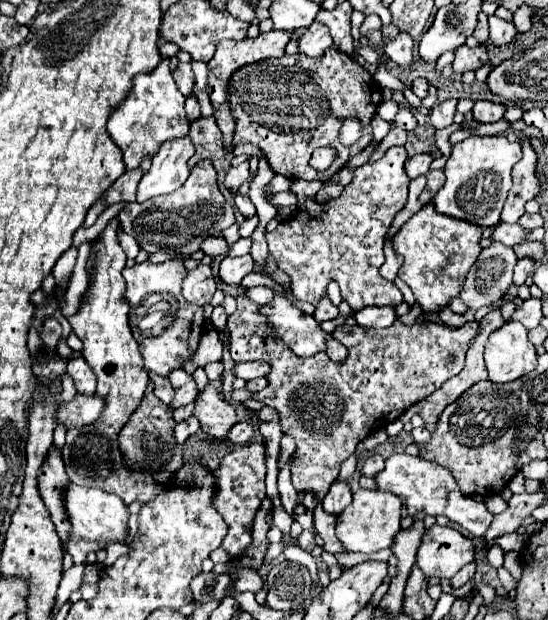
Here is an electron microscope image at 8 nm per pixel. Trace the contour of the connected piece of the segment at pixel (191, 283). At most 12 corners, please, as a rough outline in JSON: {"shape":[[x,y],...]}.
{"shape":[[200,265],[186,273],[182,295],[188,303],[208,305],[216,291],[212,271]]}

